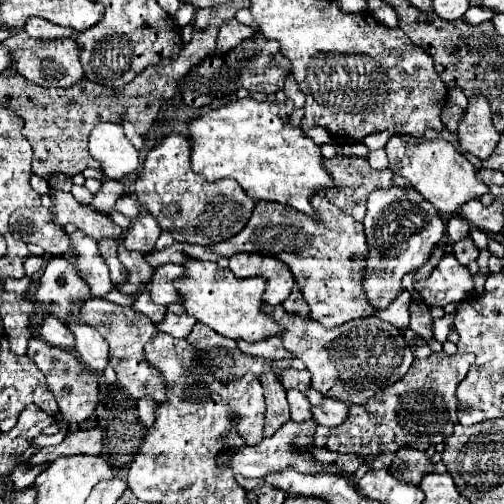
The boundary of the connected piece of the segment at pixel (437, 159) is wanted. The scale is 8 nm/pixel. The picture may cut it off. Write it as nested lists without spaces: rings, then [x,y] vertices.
[[[393,136],[385,146],[389,158],[389,170],[407,178],[407,182],[427,198],[439,212],[453,214],[463,202],[483,196],[489,188],[477,180],[475,166],[465,160],[465,156],[447,140],[425,140],[411,136]]]

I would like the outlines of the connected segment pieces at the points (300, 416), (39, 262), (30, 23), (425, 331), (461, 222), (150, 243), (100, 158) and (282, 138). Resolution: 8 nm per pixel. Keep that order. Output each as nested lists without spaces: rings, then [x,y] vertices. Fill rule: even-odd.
[[[299,390],[287,391],[287,401],[291,408],[291,420],[295,422],[307,422],[311,418],[311,404]]]
[[[29,256],[29,258],[25,260],[25,274],[27,274],[27,276],[39,274],[43,266],[45,266],[45,258],[43,258],[43,256]]]
[[[31,16],[25,22],[25,32],[31,38],[45,40],[45,38],[69,38],[69,36],[73,36],[75,30],[59,26],[59,24],[53,24],[53,22],[47,22],[45,18],[39,18],[39,16]]]
[[[411,300],[409,304],[409,314],[411,314],[411,322],[409,322],[409,330],[413,330],[423,342],[429,342],[433,338],[433,332],[431,332],[431,312],[429,312],[429,306],[423,304],[423,302],[415,302]]]
[[[455,216],[447,224],[447,238],[451,242],[459,242],[469,236],[469,230],[471,230],[471,224],[463,216]]]
[[[143,212],[131,222],[129,230],[125,232],[125,248],[149,254],[159,238],[159,234],[161,234],[161,228],[155,222],[155,218],[149,212]]]
[[[101,122],[93,128],[89,136],[89,154],[111,180],[125,178],[139,166],[137,150],[127,140],[123,128],[113,122]]]
[[[243,98],[209,110],[207,114],[189,120],[191,138],[191,166],[207,182],[223,178],[237,180],[253,200],[273,200],[295,210],[315,216],[309,196],[319,188],[335,186],[331,176],[323,170],[323,156],[319,144],[307,138],[301,128],[293,128],[279,118],[279,102],[258,102]]]

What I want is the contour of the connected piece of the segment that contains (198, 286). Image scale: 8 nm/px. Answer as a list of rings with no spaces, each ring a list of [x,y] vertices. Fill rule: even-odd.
[[[185,258],[183,262],[185,274],[173,280],[175,290],[183,298],[183,308],[189,316],[195,316],[199,322],[207,324],[215,332],[227,338],[243,338],[247,342],[257,342],[259,338],[277,336],[279,328],[275,326],[273,318],[261,312],[263,306],[263,278],[237,278],[231,274],[229,268],[219,268],[215,262],[203,262],[195,258]]]

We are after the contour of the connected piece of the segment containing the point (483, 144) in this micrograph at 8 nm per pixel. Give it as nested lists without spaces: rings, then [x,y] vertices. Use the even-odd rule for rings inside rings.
[[[473,94],[473,98],[469,98],[469,106],[463,110],[457,134],[461,150],[471,152],[481,160],[489,158],[495,150],[501,134],[493,126],[491,104],[483,94]]]

